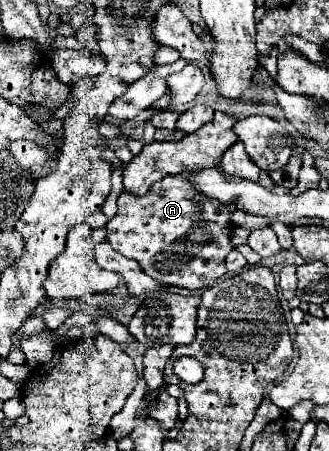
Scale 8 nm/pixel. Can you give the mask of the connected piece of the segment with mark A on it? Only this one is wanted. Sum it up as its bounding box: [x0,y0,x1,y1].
[107,170,235,290]

